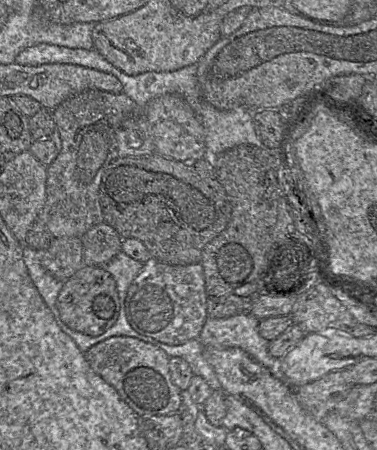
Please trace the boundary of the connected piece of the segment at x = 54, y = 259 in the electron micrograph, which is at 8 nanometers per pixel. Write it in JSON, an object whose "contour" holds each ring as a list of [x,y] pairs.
{"contour":[[[80,237],[53,239],[45,250],[44,268],[56,279],[65,282],[81,269],[83,263],[83,242]]]}

